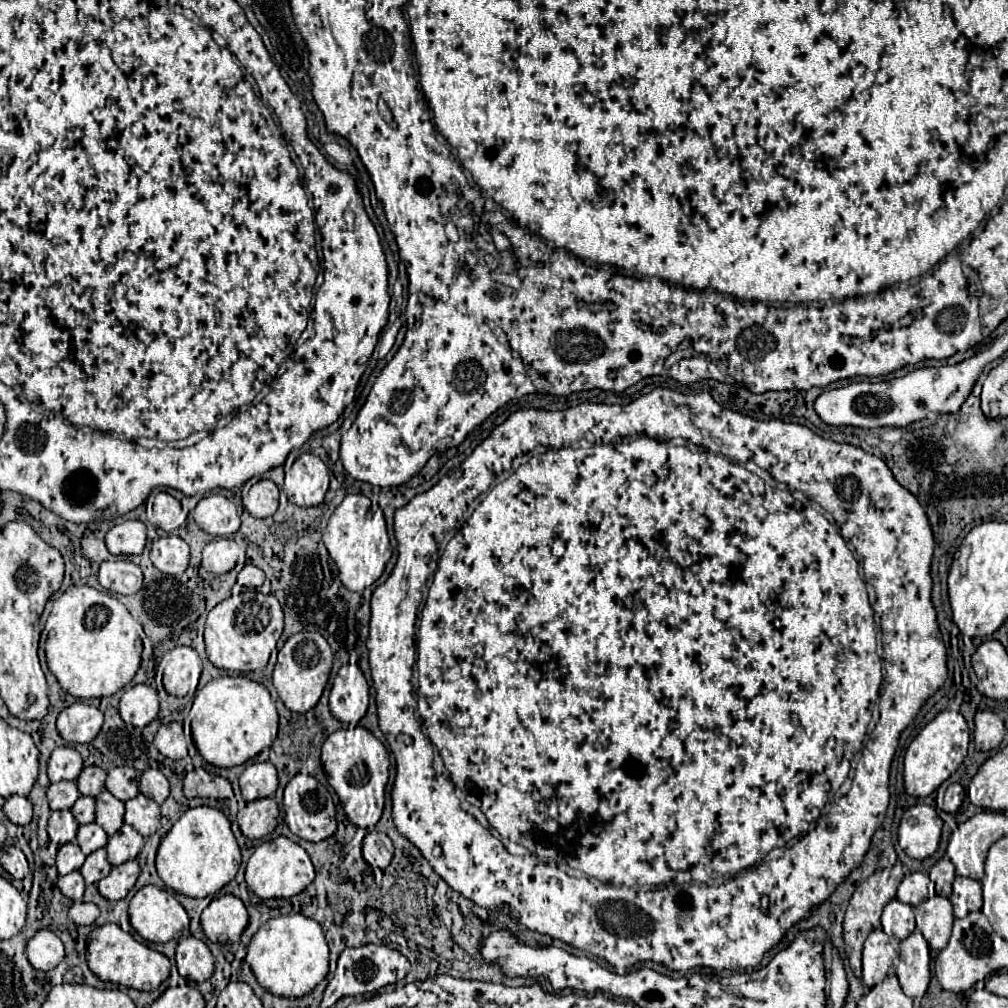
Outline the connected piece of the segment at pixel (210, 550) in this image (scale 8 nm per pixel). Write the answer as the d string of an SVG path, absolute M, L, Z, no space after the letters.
M213 539L202 552L201 566L209 573L223 575L229 573L237 563L239 545L233 539Z

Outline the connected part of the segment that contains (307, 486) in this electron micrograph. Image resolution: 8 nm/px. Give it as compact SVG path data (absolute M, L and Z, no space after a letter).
M301 453L289 471L285 471L283 493L301 507L315 507L329 489L327 465L313 453Z

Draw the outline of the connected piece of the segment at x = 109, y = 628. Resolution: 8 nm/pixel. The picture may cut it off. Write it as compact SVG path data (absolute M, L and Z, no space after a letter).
M69 587L53 603L45 629L47 629L45 653L49 671L57 677L59 685L73 697L79 697L79 699L109 697L133 681L139 669L141 651L143 651L141 637L139 637L139 621L133 619L127 607L121 605L109 593L97 591L93 587Z

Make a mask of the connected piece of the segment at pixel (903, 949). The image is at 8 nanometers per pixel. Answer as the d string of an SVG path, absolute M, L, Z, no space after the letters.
M913 931L899 943L897 979L907 997L923 997L931 979L929 945L921 931Z

